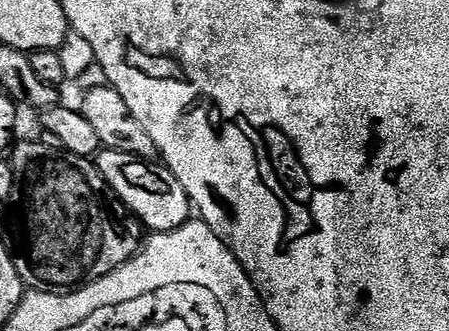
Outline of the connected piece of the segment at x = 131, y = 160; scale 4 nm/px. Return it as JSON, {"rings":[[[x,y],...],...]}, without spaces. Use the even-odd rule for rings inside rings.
{"rings":[[[101,148],[94,160],[97,171],[104,177],[116,200],[140,222],[145,230],[152,233],[169,233],[185,225],[193,216],[192,202],[189,201],[182,183],[178,183],[178,179],[170,172],[167,165],[106,148]]]}

